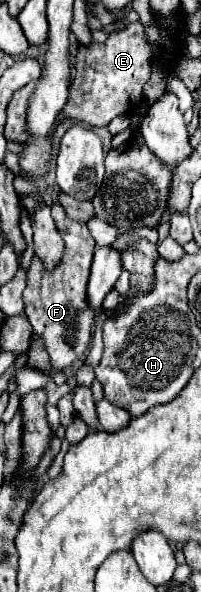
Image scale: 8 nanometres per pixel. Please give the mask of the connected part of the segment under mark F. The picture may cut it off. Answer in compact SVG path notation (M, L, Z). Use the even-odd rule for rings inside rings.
M60 204L52 206L52 218L66 242L66 252L54 272L46 272L42 262L38 258L32 258L28 284L24 290L24 306L26 316L34 328L32 338L42 338L44 348L50 356L50 366L54 370L64 370L66 366L80 360L90 344L90 326L96 312L90 312L90 308L86 308L86 280L90 276L90 260L94 256L96 242L90 236L86 224L70 220Z

